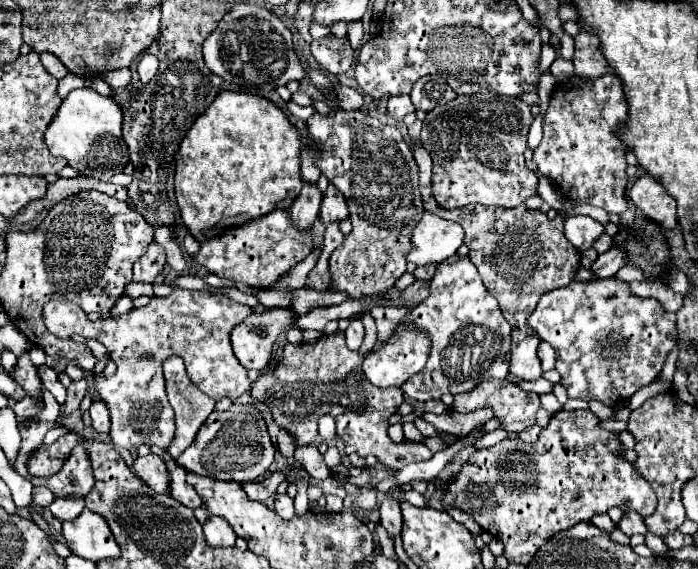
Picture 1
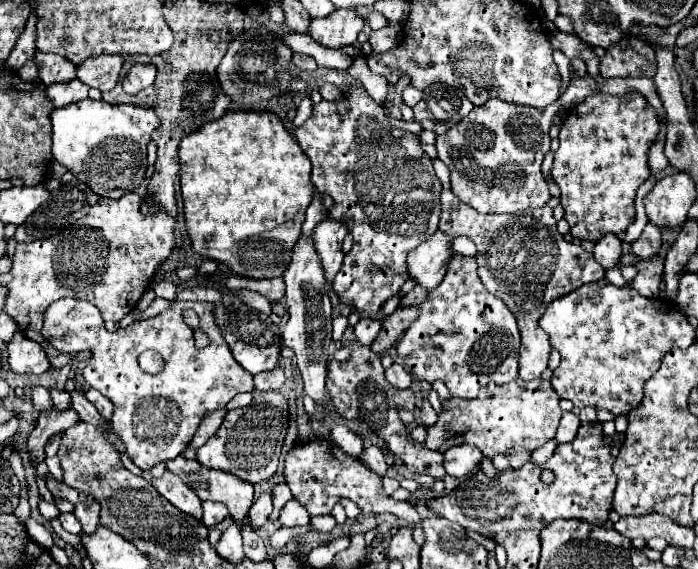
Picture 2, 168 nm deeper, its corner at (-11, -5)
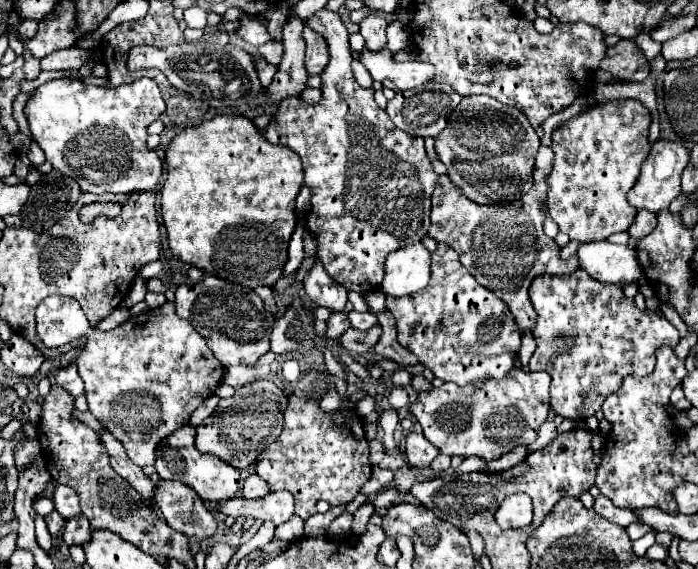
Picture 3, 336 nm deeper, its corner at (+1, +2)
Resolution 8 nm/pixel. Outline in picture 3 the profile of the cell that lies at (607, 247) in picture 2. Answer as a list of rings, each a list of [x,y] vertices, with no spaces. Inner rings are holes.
[[[608,240],[580,244],[578,262],[582,270],[602,284],[614,284],[622,288],[626,284],[638,284],[642,278],[636,252],[628,246],[618,246]]]

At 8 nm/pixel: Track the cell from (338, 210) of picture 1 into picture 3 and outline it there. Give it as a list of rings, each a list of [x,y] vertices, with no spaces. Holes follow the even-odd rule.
[[[316,262],[310,274],[306,276],[304,290],[316,306],[324,306],[330,312],[344,312],[344,306],[348,302],[346,290],[344,286],[336,286],[336,282],[332,282],[332,278],[324,274],[324,268],[320,266],[320,262]]]

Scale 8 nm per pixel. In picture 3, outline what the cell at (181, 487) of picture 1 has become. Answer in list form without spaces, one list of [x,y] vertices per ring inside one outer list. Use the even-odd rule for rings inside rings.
[[[270,492],[262,498],[248,500],[248,498],[232,498],[228,500],[222,510],[224,516],[242,516],[242,518],[260,518],[270,520],[276,526],[290,520],[294,514],[294,498],[288,492]]]

